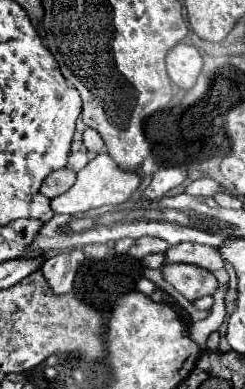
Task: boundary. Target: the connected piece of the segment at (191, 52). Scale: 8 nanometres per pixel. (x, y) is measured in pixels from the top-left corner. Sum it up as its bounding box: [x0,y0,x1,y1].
[167,43,203,89]

